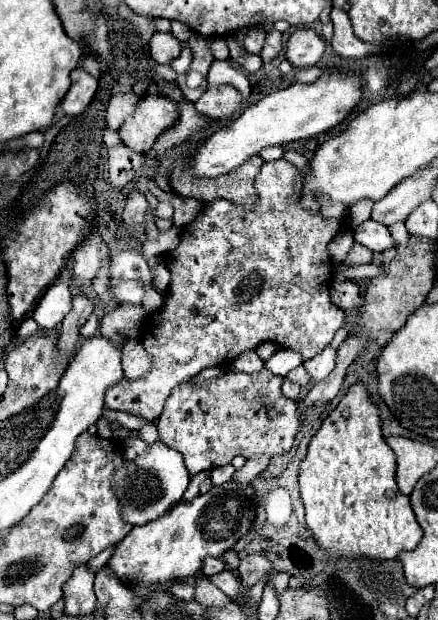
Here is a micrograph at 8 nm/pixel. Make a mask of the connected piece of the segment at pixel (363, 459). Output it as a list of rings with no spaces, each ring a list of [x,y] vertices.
[[[365,382],[353,384],[345,396],[341,396],[337,408],[329,412],[321,428],[315,432],[307,446],[307,456],[299,466],[301,500],[305,504],[307,528],[317,538],[319,546],[331,556],[343,556],[343,548],[365,548],[363,554],[375,560],[397,558],[403,550],[411,550],[421,540],[421,526],[409,504],[409,496],[401,494],[395,482],[395,454],[387,446],[381,434],[379,408],[369,396]]]

